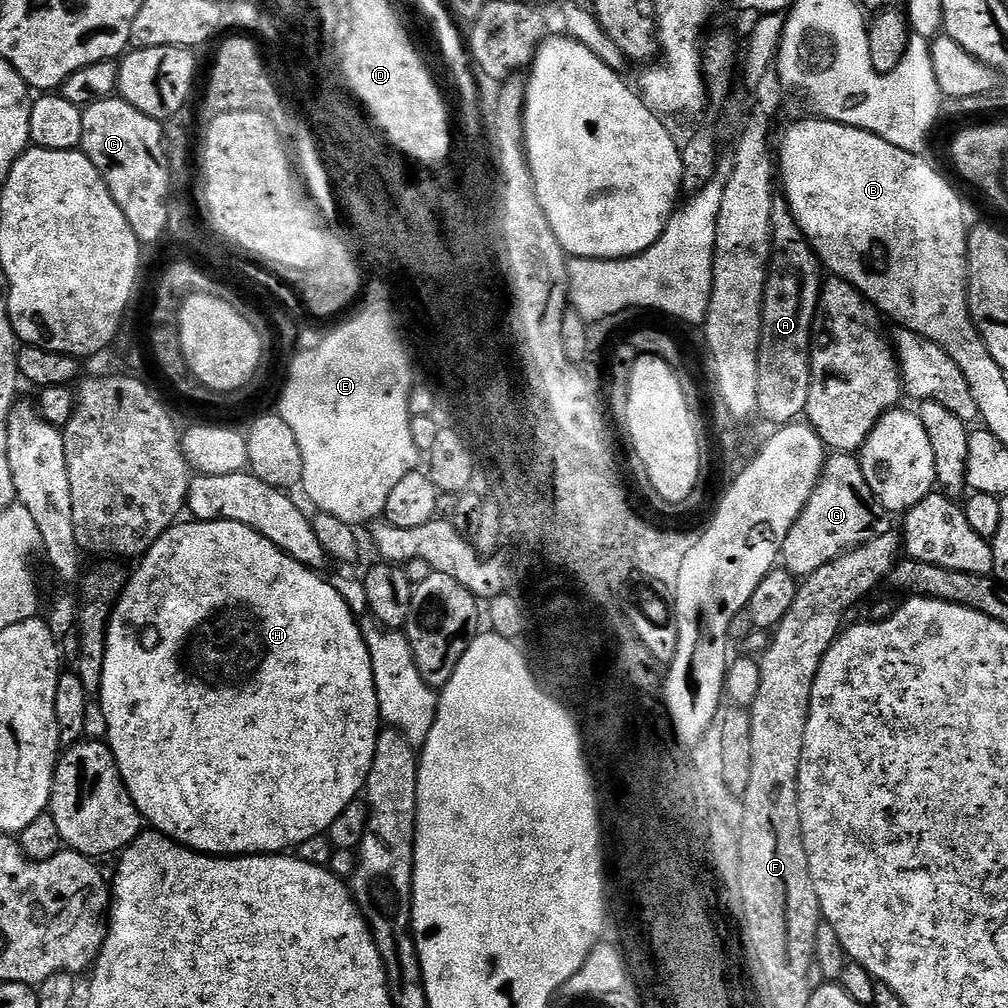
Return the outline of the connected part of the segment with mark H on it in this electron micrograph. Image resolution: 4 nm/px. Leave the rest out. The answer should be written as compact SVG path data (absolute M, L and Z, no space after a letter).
M229 520L191 523L180 522L169 528L151 550L139 557L137 564L140 565L131 569L128 582L112 608L98 693L98 703L108 727L106 743L112 749L117 769L137 810L161 836L205 856L284 854L295 850L306 838L325 835L334 818L338 818L346 806L357 803L359 796L356 795L368 787L374 750L382 731L370 650L366 650L357 617L332 583L320 577L319 571L290 558L250 526Z

